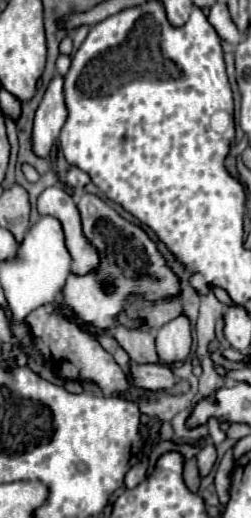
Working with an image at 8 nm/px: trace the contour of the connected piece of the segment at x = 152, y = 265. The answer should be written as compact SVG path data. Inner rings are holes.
M83 194L77 202L77 208L81 214L83 236L99 252L97 268L85 276L69 274L63 290L65 304L71 306L83 322L95 326L97 330L107 330L125 310L129 294L149 302L173 300L181 294L177 274L167 266L165 258L157 250L157 244L147 236L143 228L121 218L109 204L105 204L95 194ZM109 286L113 286L115 290L107 292Z

